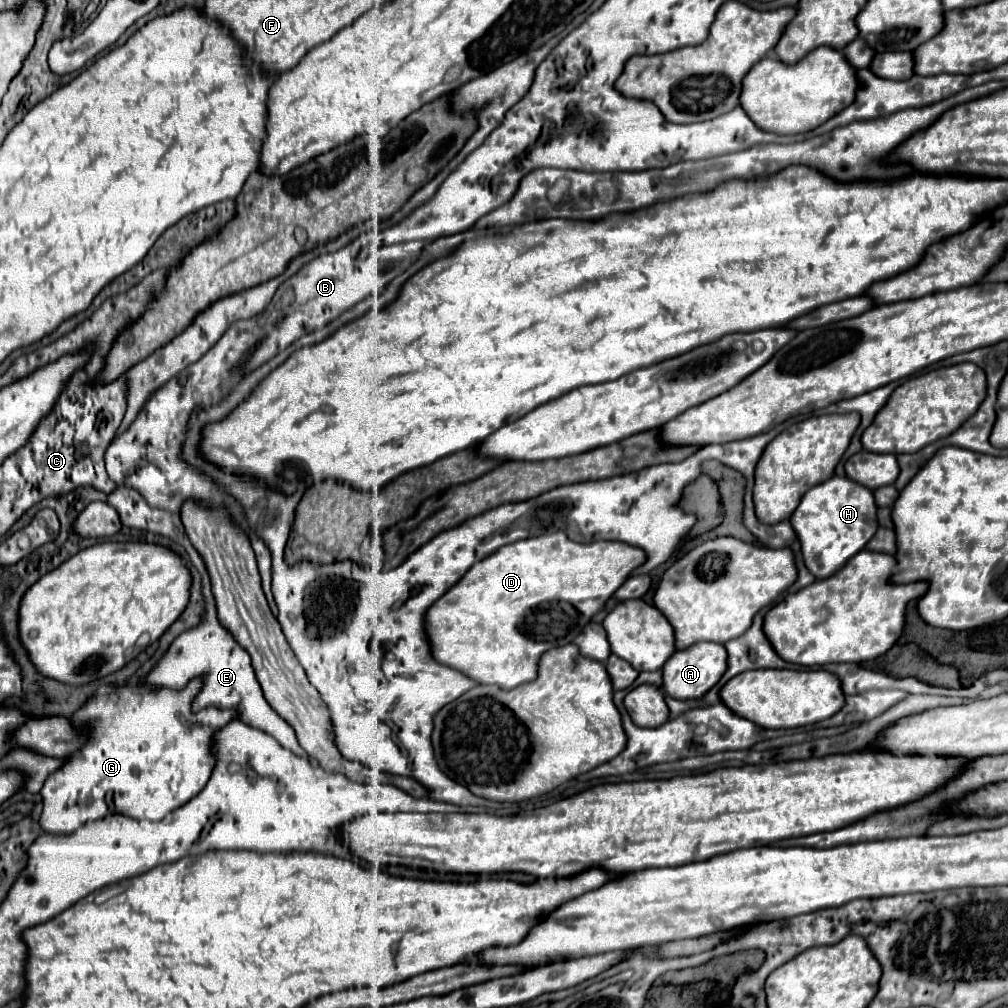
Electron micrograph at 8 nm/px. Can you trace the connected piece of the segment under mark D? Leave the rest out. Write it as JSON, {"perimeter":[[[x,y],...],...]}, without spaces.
{"perimeter":[[[563,531],[505,545],[475,563],[457,585],[427,609],[425,635],[431,645],[431,655],[441,665],[459,669],[481,685],[513,689],[529,683],[537,677],[539,657],[553,647],[569,645],[643,561],[645,553],[639,547],[619,541],[575,543]]]}

